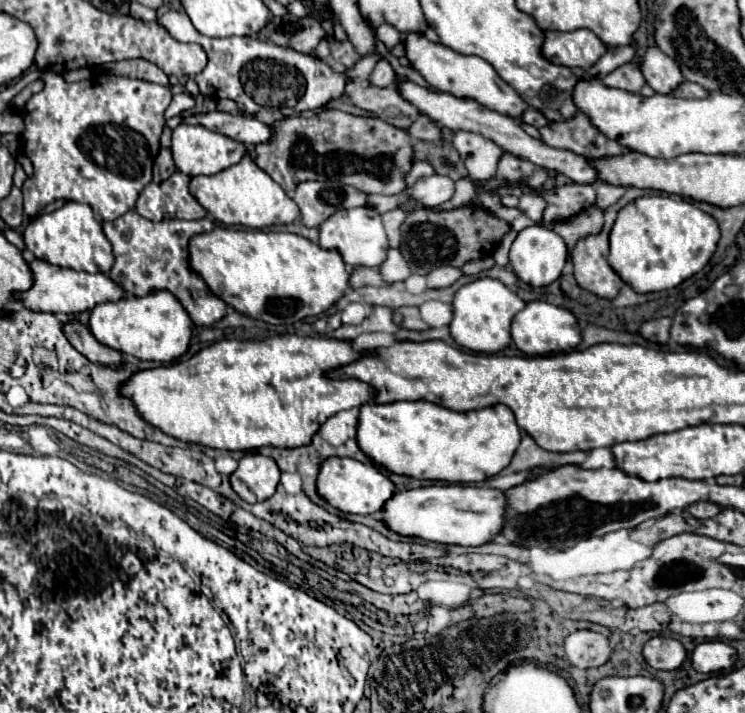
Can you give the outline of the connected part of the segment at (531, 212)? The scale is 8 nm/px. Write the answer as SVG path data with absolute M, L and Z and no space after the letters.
M530 191L522 193L520 203L518 203L518 209L520 209L524 215L528 215L532 221L536 221L536 223L540 223L542 213L544 213L544 207L546 207L546 203L544 203L538 195L534 195L534 193L530 193Z

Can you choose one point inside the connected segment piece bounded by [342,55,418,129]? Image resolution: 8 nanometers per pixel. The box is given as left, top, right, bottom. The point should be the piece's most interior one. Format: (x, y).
(388, 104)

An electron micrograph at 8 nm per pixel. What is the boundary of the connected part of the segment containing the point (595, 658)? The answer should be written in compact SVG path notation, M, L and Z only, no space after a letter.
M580 629L570 633L564 641L564 649L566 649L568 661L580 669L600 667L612 655L608 639L590 629Z

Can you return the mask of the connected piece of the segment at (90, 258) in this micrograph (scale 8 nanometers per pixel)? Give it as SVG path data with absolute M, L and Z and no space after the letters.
M68 201L52 213L44 213L28 223L24 229L26 249L36 257L58 267L68 267L86 273L108 273L114 265L112 245L106 239L102 225L94 219L92 209L84 203Z

